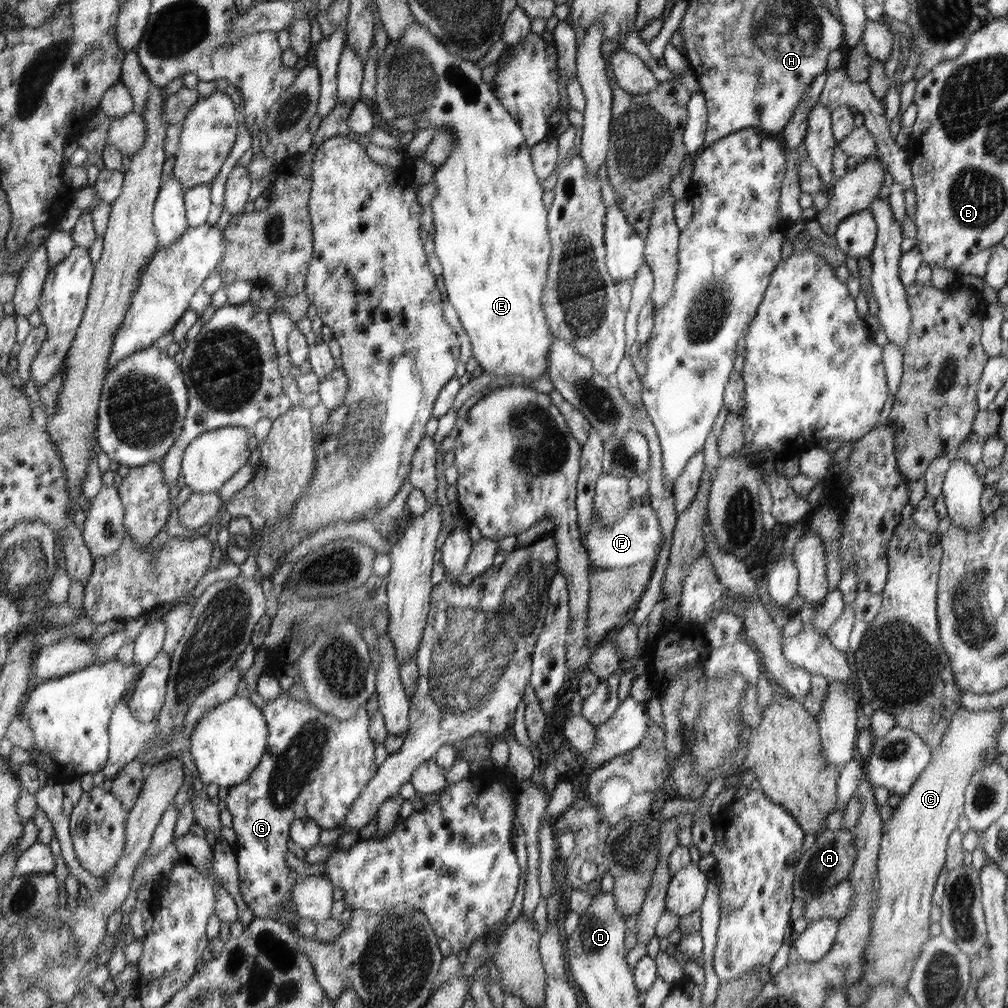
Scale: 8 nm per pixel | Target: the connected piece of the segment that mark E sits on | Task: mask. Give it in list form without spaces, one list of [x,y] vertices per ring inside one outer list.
[[[416,19],[412,23],[408,23],[408,27],[406,27],[402,37],[398,37],[396,41],[388,41],[388,46],[382,50],[382,54],[380,54],[380,57],[377,56],[377,59],[376,102],[374,104],[382,122],[394,124],[398,130],[402,130],[403,134],[406,132],[418,133],[425,128],[434,128],[435,131],[446,128],[454,136],[454,149],[452,149],[446,161],[437,166],[432,179],[434,180],[434,186],[436,186],[436,193],[434,198],[432,198],[431,204],[434,215],[433,244],[435,244],[432,251],[435,251],[443,266],[441,275],[444,278],[448,301],[452,303],[452,306],[458,312],[464,331],[470,337],[472,356],[476,358],[479,366],[481,366],[482,373],[490,371],[490,373],[494,373],[494,378],[496,379],[499,376],[512,376],[513,384],[530,386],[530,381],[534,381],[540,378],[542,374],[548,372],[548,353],[551,352],[555,337],[552,334],[552,330],[550,330],[550,326],[548,326],[543,304],[540,304],[542,289],[544,289],[546,275],[548,275],[548,265],[550,265],[550,253],[552,253],[552,242],[550,242],[549,230],[548,226],[546,226],[548,210],[546,210],[546,206],[542,202],[544,188],[542,188],[538,176],[534,174],[532,160],[530,160],[530,148],[524,142],[522,130],[515,118],[512,118],[511,113],[506,110],[506,107],[500,104],[500,100],[494,94],[492,86],[482,80],[482,70],[478,68],[476,61],[464,60],[461,56],[449,52],[449,48],[436,35],[432,35],[426,25],[418,23]]]

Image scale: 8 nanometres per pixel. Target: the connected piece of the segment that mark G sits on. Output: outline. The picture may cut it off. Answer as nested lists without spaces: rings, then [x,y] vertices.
[[[284,687],[278,693],[278,697],[274,700],[266,701],[264,707],[264,718],[267,718],[268,721],[268,730],[271,732],[268,737],[267,752],[264,753],[263,760],[260,761],[260,764],[256,766],[254,771],[248,780],[242,782],[242,784],[236,784],[230,788],[228,796],[225,800],[225,808],[227,808],[232,815],[232,828],[236,831],[236,842],[233,843],[234,853],[236,856],[239,872],[239,884],[240,891],[242,892],[242,897],[246,905],[253,911],[255,918],[272,918],[273,920],[281,921],[279,918],[279,904],[285,904],[285,906],[292,906],[291,892],[296,883],[296,871],[288,866],[286,862],[286,842],[288,842],[288,824],[292,824],[292,820],[310,817],[314,819],[318,826],[322,829],[326,828],[338,828],[348,814],[348,809],[352,808],[352,805],[355,804],[356,800],[359,800],[360,793],[363,792],[364,788],[367,788],[368,781],[376,774],[376,762],[374,762],[374,743],[375,739],[371,736],[368,736],[368,712],[366,708],[360,707],[352,717],[348,719],[336,719],[332,715],[320,711],[318,707],[312,705],[312,703],[307,701],[299,702],[294,698],[290,697],[290,693]]]

